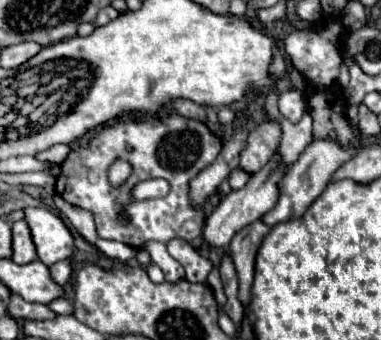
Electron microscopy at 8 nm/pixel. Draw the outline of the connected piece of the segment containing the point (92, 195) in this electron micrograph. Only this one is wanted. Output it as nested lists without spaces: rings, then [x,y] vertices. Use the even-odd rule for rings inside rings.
[[[180,114],[164,118],[154,116],[142,122],[118,122],[102,128],[100,134],[90,140],[90,144],[72,148],[68,158],[60,164],[56,194],[60,194],[72,206],[92,212],[96,218],[96,232],[104,240],[124,242],[132,248],[142,248],[148,240],[168,244],[172,238],[184,238],[192,242],[202,234],[204,220],[198,220],[198,208],[194,208],[190,202],[188,184],[200,170],[216,160],[220,148],[222,140],[218,140],[206,124],[188,120]],[[118,158],[132,166],[132,174],[122,186],[116,188],[108,182],[108,168]],[[150,178],[168,180],[170,192],[164,198],[128,204],[132,186]],[[118,216],[126,216],[126,222],[122,222]]]

